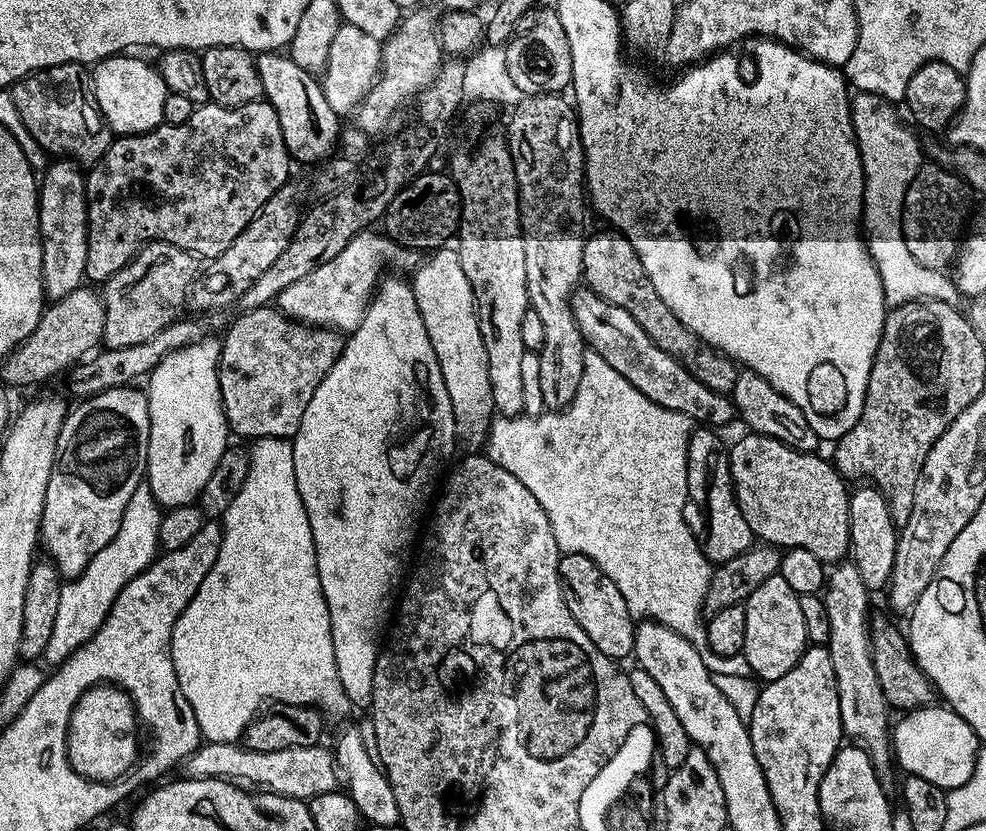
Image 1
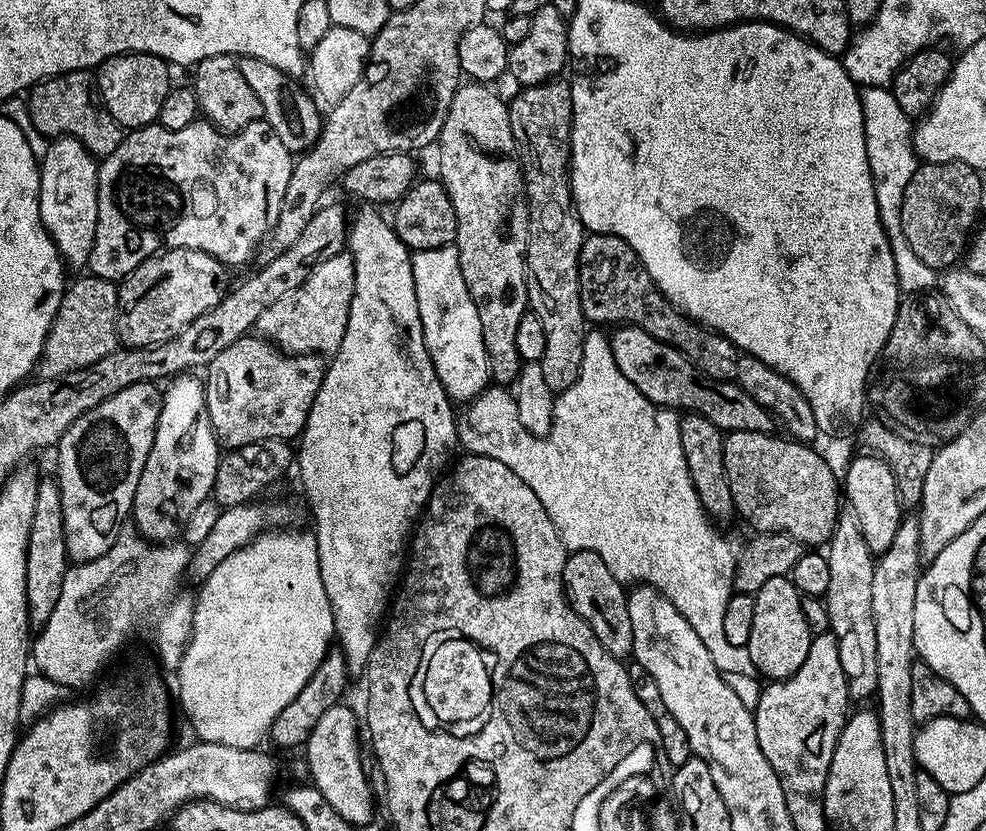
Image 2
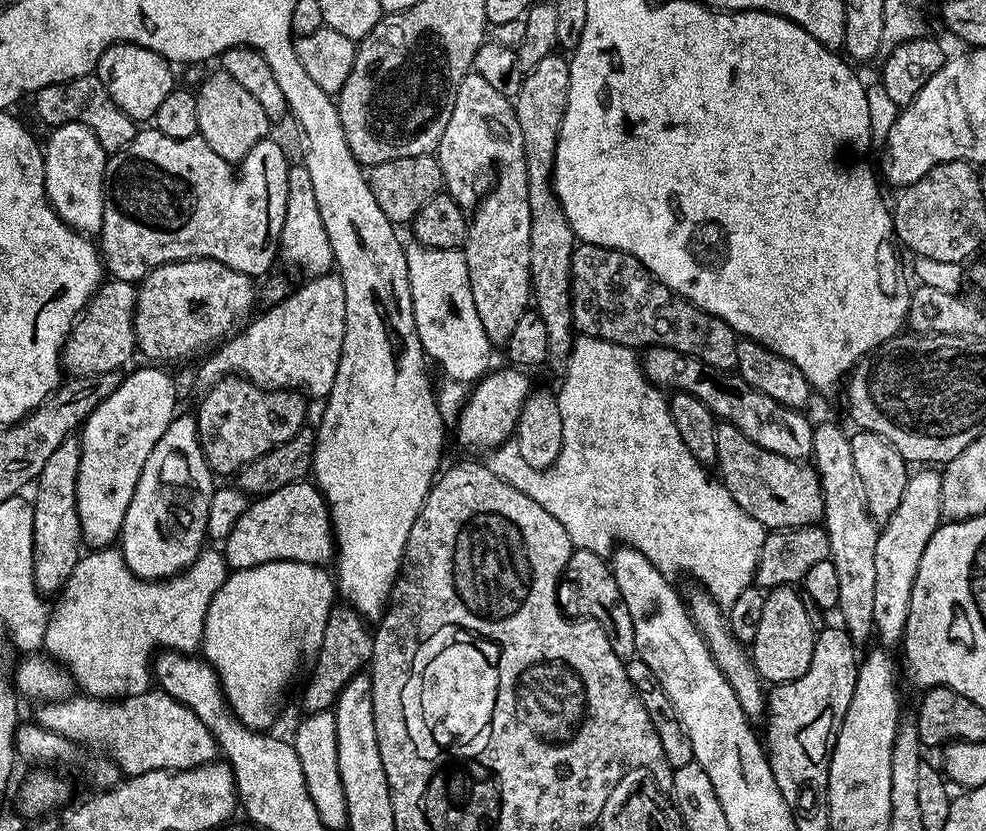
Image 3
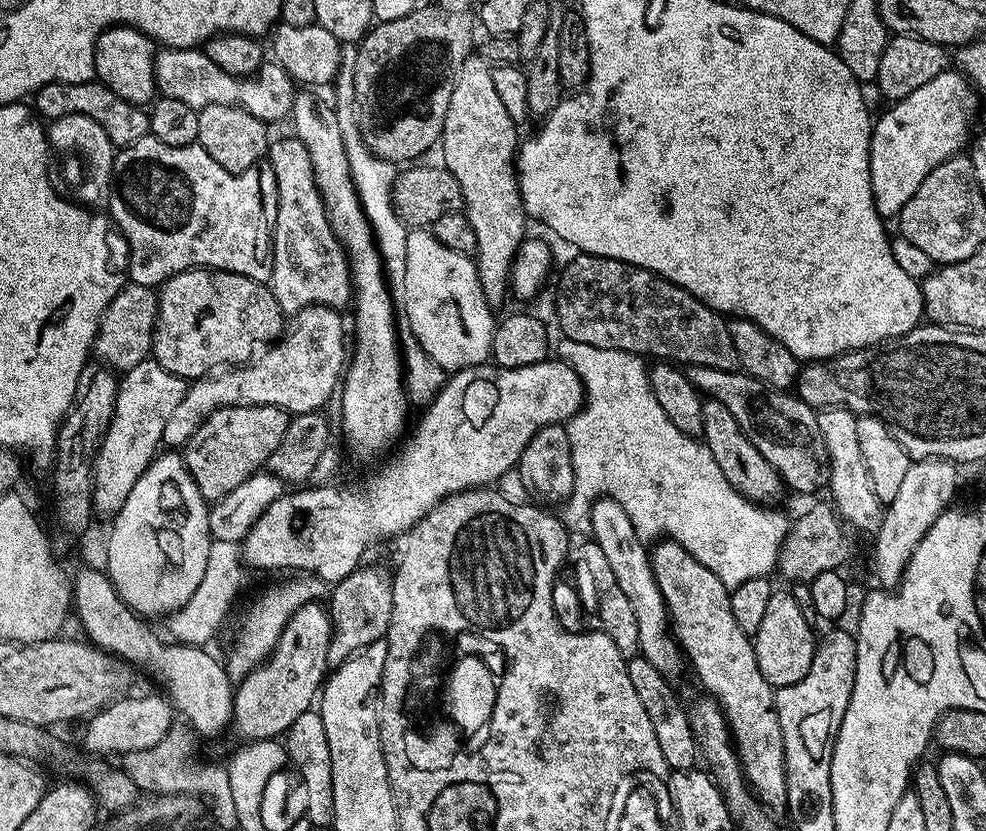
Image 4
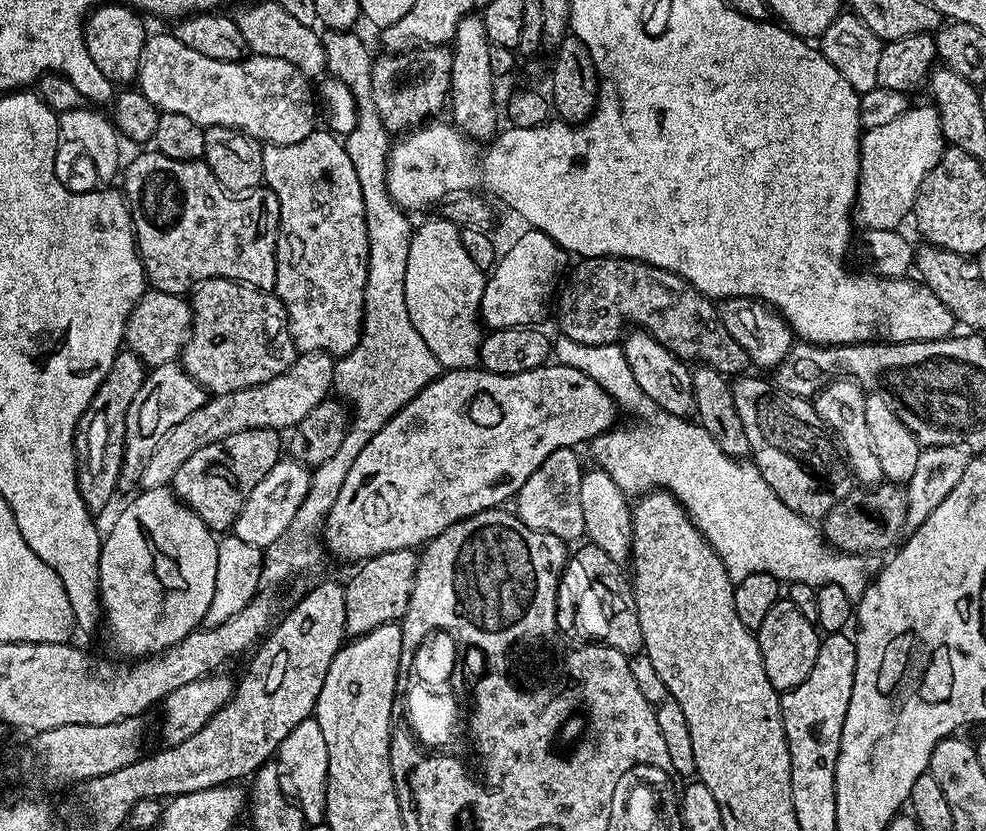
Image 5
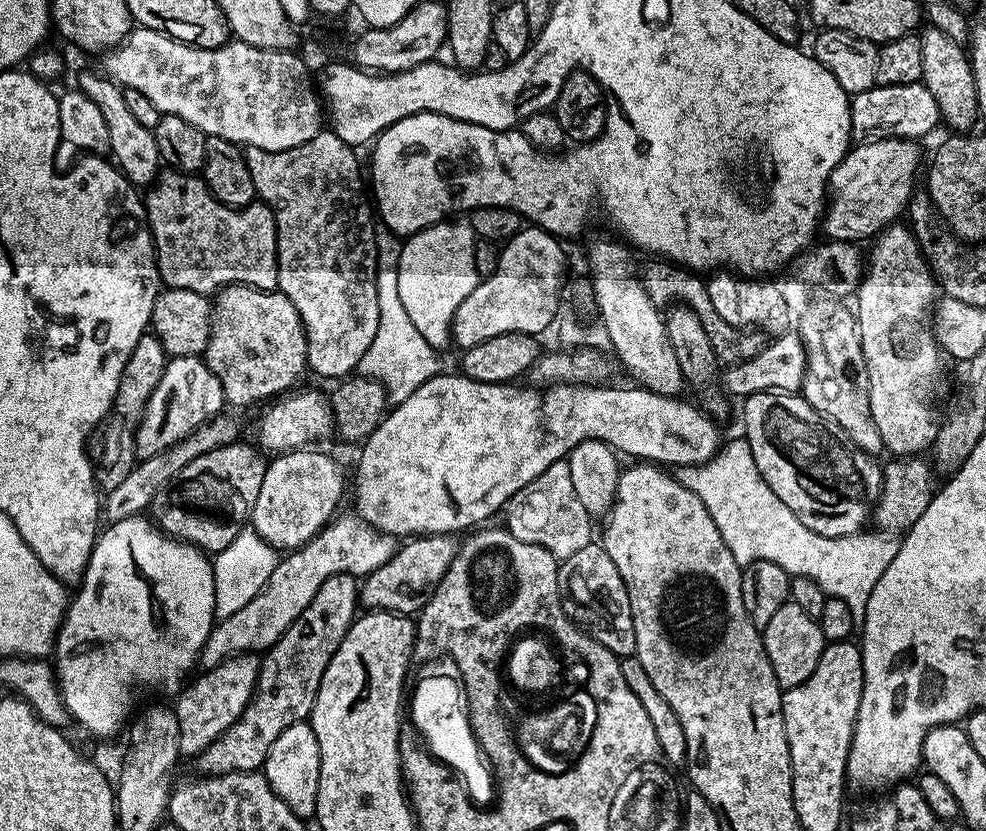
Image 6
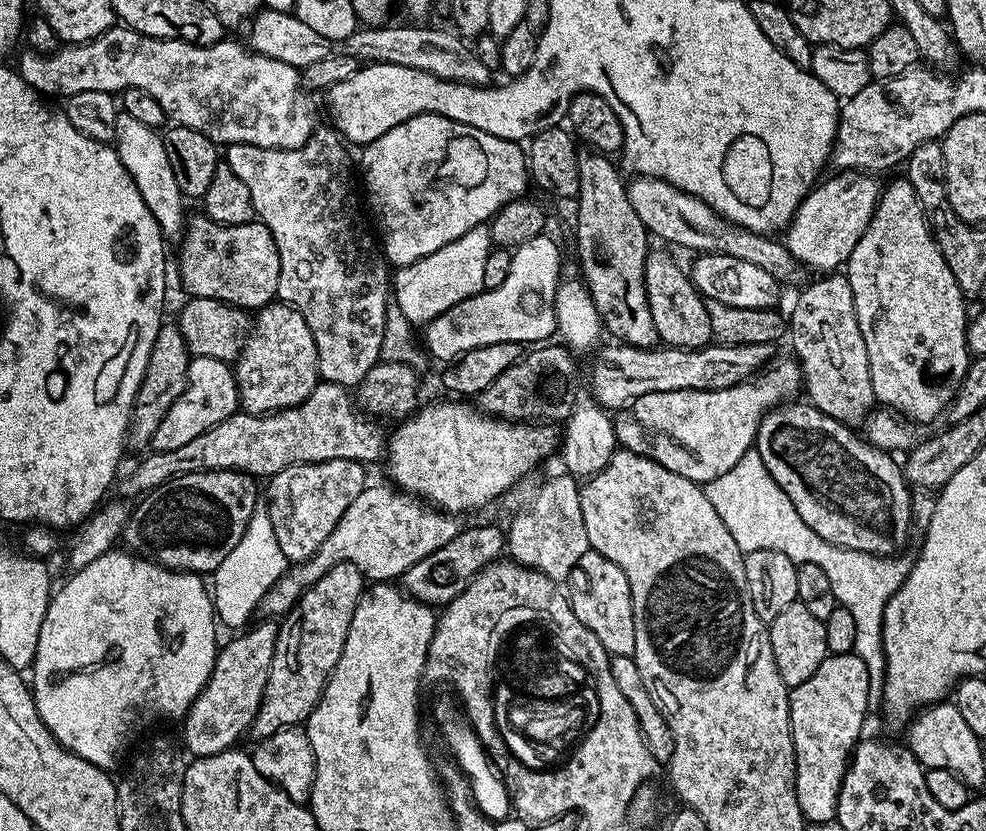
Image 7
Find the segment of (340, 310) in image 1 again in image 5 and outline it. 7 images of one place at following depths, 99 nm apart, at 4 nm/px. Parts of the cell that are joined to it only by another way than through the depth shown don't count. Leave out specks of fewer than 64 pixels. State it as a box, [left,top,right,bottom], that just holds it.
[139,352,333,488]

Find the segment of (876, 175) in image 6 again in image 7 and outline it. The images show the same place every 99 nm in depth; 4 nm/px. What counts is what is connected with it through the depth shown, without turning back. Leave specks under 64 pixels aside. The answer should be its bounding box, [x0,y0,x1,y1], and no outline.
[786,170,882,274]

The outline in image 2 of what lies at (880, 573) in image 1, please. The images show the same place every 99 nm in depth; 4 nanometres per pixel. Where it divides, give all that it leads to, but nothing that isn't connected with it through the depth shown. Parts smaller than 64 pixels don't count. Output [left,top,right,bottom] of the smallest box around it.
[842,455,902,554]

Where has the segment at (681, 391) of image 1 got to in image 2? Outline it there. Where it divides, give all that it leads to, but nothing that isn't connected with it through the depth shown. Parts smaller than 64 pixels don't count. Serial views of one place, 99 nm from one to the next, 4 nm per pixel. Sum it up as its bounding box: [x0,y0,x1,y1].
[611,324,774,434]

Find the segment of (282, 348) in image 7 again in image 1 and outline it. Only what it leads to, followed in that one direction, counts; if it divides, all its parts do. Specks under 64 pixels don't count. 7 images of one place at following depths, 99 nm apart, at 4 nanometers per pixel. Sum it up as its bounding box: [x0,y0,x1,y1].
[102,240,198,348]

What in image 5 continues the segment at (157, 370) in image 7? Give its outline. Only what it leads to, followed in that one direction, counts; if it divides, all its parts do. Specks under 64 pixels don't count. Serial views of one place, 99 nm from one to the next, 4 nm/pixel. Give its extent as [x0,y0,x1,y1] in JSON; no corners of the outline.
[74,351,146,514]

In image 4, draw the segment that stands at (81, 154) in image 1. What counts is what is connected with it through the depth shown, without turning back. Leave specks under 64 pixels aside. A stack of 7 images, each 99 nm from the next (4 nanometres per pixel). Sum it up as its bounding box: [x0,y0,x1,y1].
[34,80,149,150]

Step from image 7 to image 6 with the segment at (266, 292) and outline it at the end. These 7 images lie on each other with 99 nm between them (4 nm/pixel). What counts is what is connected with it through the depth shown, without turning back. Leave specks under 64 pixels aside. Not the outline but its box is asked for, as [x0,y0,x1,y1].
[144,170,277,294]

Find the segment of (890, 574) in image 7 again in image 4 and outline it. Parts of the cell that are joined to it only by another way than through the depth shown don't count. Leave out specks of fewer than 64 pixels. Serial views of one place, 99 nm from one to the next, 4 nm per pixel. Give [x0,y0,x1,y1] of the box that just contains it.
[555,339,789,590]

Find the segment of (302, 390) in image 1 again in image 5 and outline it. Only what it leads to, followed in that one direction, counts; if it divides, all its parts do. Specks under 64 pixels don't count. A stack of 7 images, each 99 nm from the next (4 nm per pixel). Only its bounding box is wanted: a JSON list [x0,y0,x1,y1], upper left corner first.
[170,428,282,534]

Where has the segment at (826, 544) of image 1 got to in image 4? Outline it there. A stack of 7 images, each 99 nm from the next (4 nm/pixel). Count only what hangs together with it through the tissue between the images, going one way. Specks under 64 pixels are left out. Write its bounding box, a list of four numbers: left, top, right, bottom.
[702,399,786,506]

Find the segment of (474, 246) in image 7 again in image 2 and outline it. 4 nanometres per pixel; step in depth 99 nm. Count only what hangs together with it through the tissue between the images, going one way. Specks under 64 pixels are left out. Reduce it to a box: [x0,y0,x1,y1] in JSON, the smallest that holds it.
[412,243,490,402]

